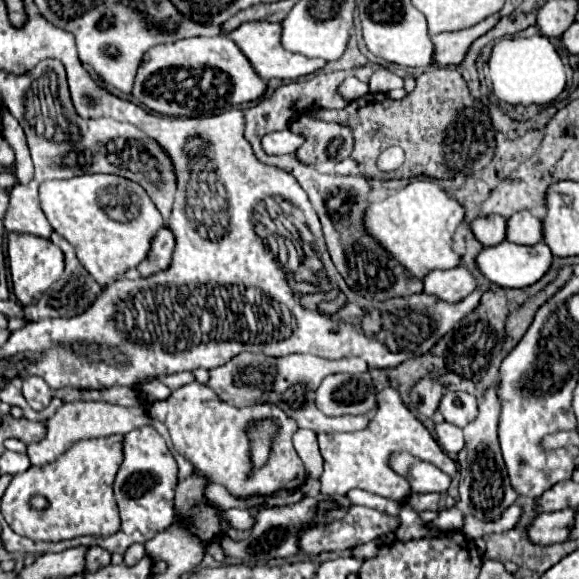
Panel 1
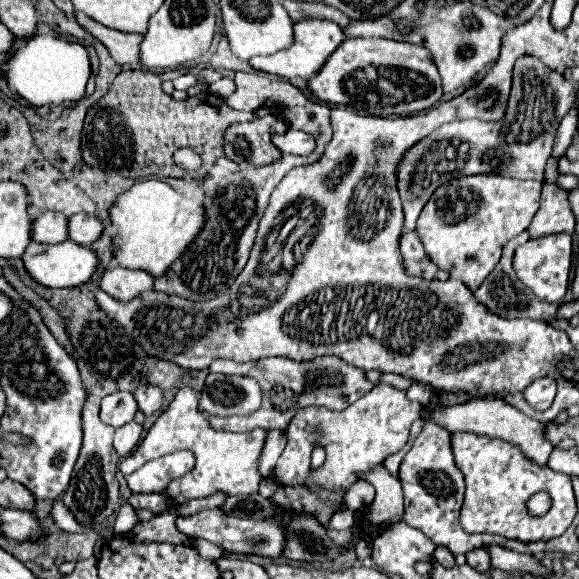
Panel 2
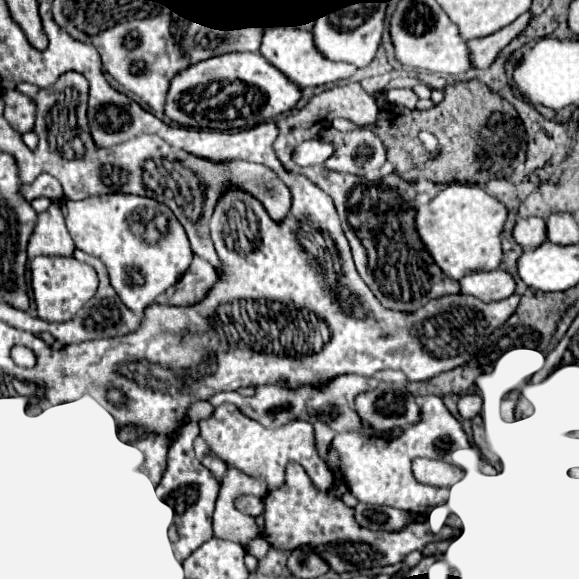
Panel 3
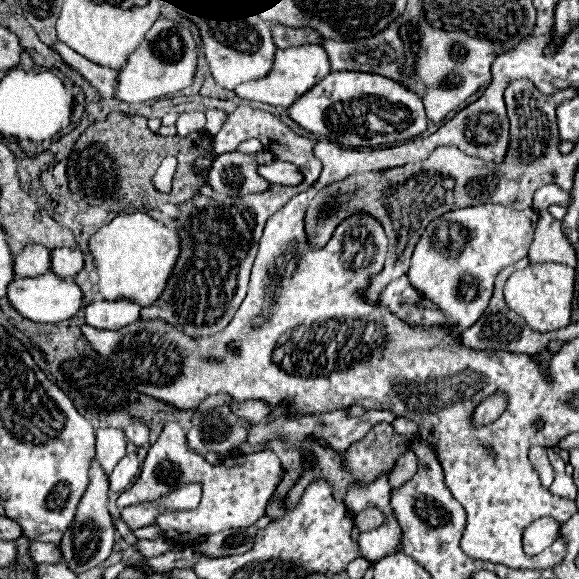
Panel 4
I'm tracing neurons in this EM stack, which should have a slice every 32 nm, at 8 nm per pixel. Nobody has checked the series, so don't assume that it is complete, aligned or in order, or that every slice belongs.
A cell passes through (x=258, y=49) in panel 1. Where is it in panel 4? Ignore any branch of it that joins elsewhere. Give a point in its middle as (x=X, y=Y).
(x=297, y=70)

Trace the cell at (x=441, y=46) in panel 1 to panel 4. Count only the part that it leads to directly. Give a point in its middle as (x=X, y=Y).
(x=103, y=78)

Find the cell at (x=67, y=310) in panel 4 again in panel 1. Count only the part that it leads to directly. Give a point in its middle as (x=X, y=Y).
(x=511, y=266)

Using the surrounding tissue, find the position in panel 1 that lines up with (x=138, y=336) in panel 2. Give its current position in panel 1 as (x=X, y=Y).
(x=440, y=336)

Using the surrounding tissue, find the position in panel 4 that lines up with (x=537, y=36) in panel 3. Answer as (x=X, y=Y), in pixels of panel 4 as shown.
(x=54, y=68)

